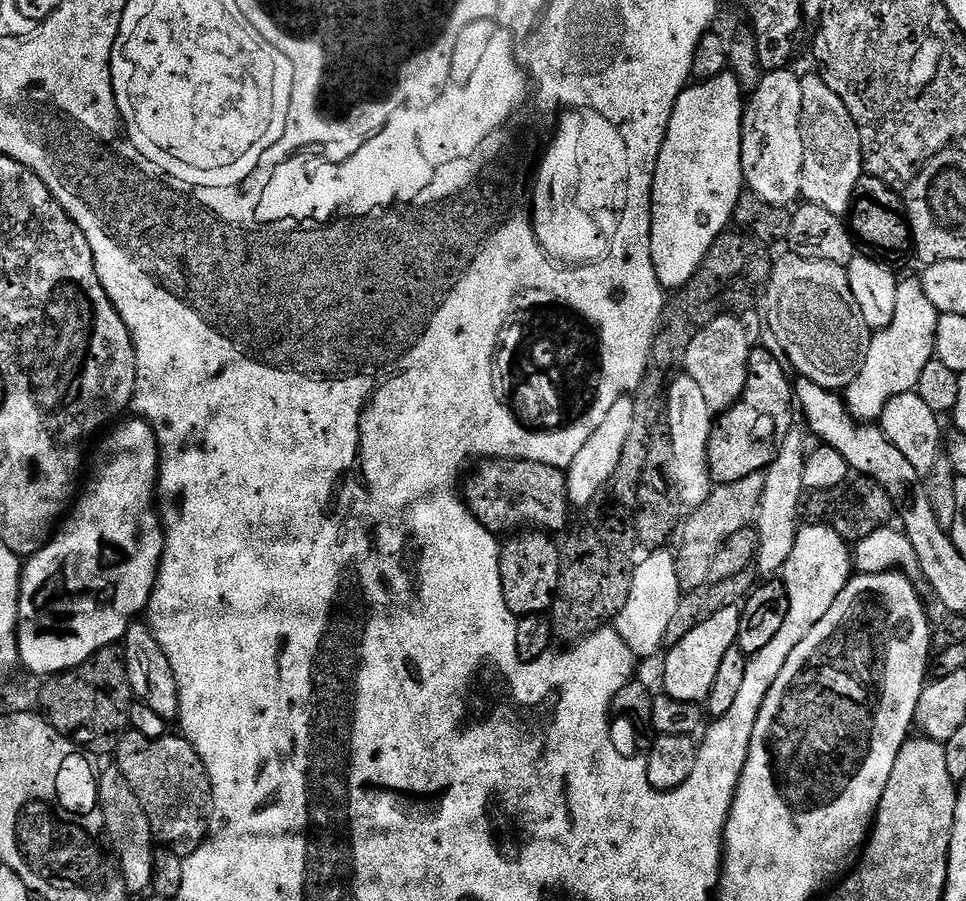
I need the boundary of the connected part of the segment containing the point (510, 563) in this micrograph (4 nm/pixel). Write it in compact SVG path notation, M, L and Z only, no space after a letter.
M524 530L505 540L508 541L503 541L500 549L500 573L506 606L518 618L547 613L556 597L562 571L562 556L560 560L560 552L552 541L555 539L539 530Z

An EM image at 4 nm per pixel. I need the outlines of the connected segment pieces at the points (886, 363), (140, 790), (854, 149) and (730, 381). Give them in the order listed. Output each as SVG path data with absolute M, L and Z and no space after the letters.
M919 279L899 281L894 318L888 326L873 335L862 370L854 382L844 390L848 412L858 422L879 421L890 398L911 392L917 387L923 370L936 356L936 327L940 318L941 313L937 312L930 298L926 298Z
M129 730L118 742L114 759L128 783L127 791L138 798L152 827L157 845L180 857L190 855L208 836L212 821L212 783L202 758L183 735L165 734L151 740Z
M823 75L804 76L802 86L802 146L804 165L800 175L800 196L809 204L817 204L830 210L835 216L844 216L849 211L852 195L858 182L865 175L860 132L856 128L850 110L826 86Z
M729 314L710 322L710 326L702 329L694 342L690 342L682 361L683 371L698 382L703 397L716 414L723 412L725 408L731 408L746 384L750 343L748 344L748 332L740 320L743 319Z

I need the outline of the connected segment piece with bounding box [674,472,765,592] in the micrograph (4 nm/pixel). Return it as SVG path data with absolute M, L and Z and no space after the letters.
M756 472L754 475L747 475L746 478L730 482L729 484L718 484L712 489L712 493L706 498L706 502L699 504L697 508L691 509L687 513L688 521L683 521L680 536L680 549L675 549L676 569L678 570L678 582L684 592L692 592L696 588L702 588L705 584L712 580L712 567L714 566L714 558L718 554L718 550L722 546L722 542L726 542L726 538L730 538L730 534L738 534L738 530L749 527L757 519L760 511L760 503L762 502L762 490L765 486L764 474Z

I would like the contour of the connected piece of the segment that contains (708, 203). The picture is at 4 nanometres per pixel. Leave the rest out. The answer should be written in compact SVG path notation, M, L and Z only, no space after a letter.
M731 71L720 76L701 80L685 87L672 111L665 142L658 155L652 188L652 229L650 251L654 274L664 290L683 288L706 258L710 246L717 238L729 231L736 215L736 203L742 199L746 187L742 162L742 134L746 93Z

